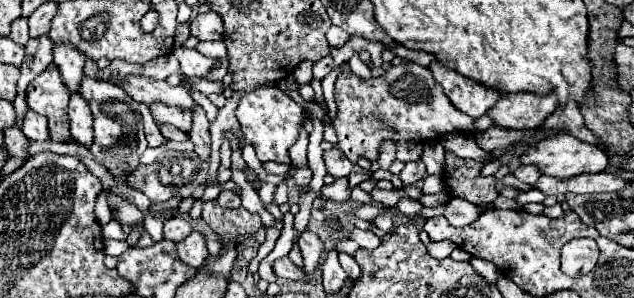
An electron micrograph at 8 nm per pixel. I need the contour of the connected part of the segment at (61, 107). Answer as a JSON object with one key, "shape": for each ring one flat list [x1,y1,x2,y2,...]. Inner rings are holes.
{"shape":[[50,64,26,88,28,108,48,118,48,130,54,142,74,142,68,122,68,98,70,90,64,84,56,64]]}

